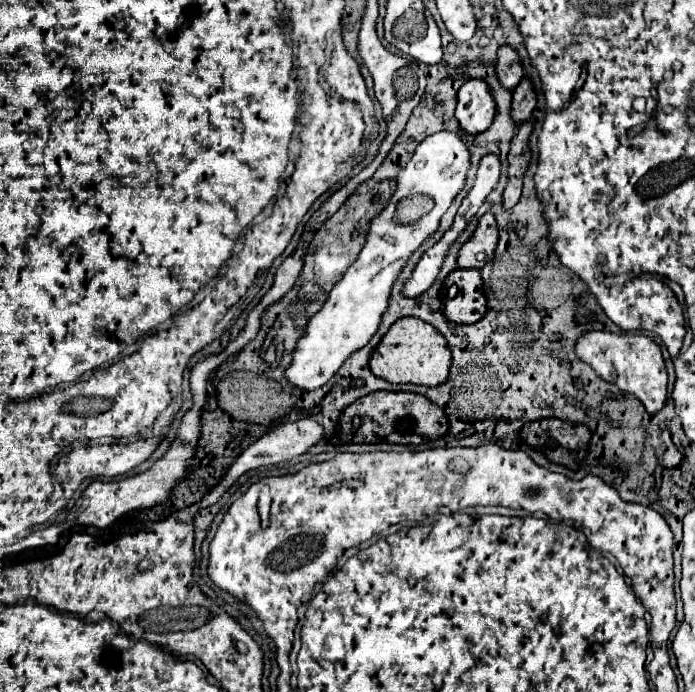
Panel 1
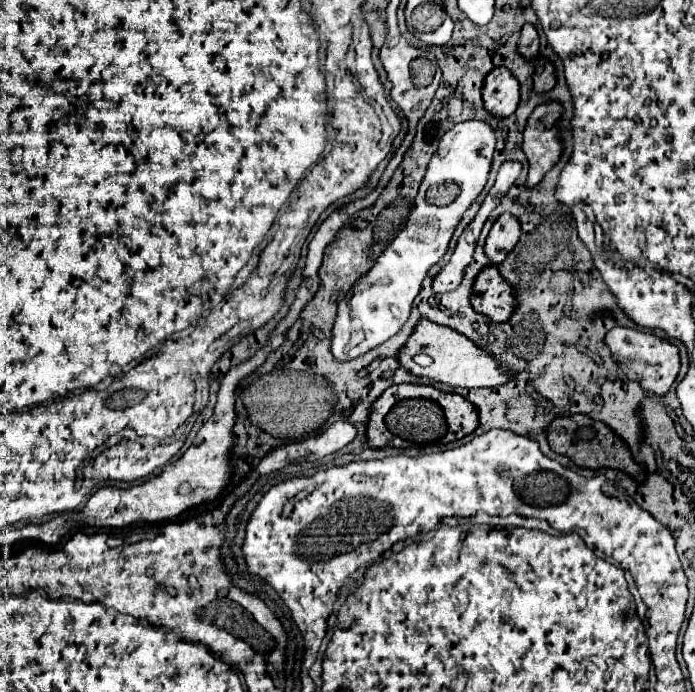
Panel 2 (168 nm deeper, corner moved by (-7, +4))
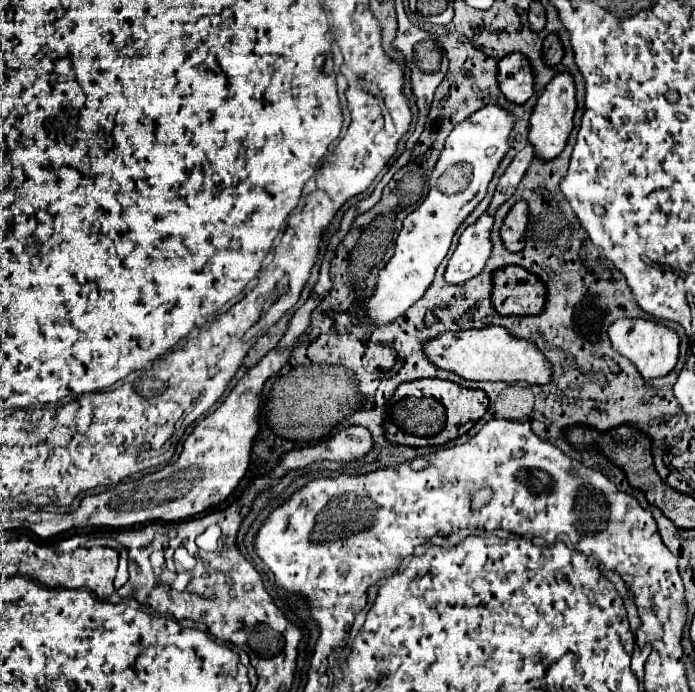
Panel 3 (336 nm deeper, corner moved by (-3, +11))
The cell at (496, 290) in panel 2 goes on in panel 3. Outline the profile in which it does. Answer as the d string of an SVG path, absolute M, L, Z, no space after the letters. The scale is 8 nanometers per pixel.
M521 267L493 271L491 303L499 315L535 315L541 313L545 285Z

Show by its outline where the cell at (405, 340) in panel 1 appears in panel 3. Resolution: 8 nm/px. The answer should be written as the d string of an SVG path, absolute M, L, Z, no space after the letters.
M503 327L445 331L423 343L423 355L439 369L457 373L467 381L527 381L531 385L543 385L551 379L551 365L537 353L535 345L511 337Z

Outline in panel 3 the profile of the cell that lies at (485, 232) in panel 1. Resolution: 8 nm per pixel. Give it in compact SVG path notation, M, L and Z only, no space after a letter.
M517 201L503 219L501 225L501 239L507 251L521 251L525 243L525 229L527 229L527 203Z

